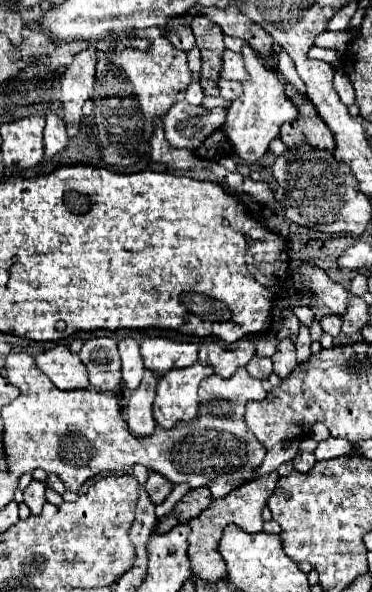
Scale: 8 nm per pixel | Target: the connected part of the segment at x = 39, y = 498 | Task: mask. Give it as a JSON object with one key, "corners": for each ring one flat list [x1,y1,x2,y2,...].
{"corners":[[31,481,31,485,23,491,25,505,31,509,31,515,39,515,45,505,45,483]]}

